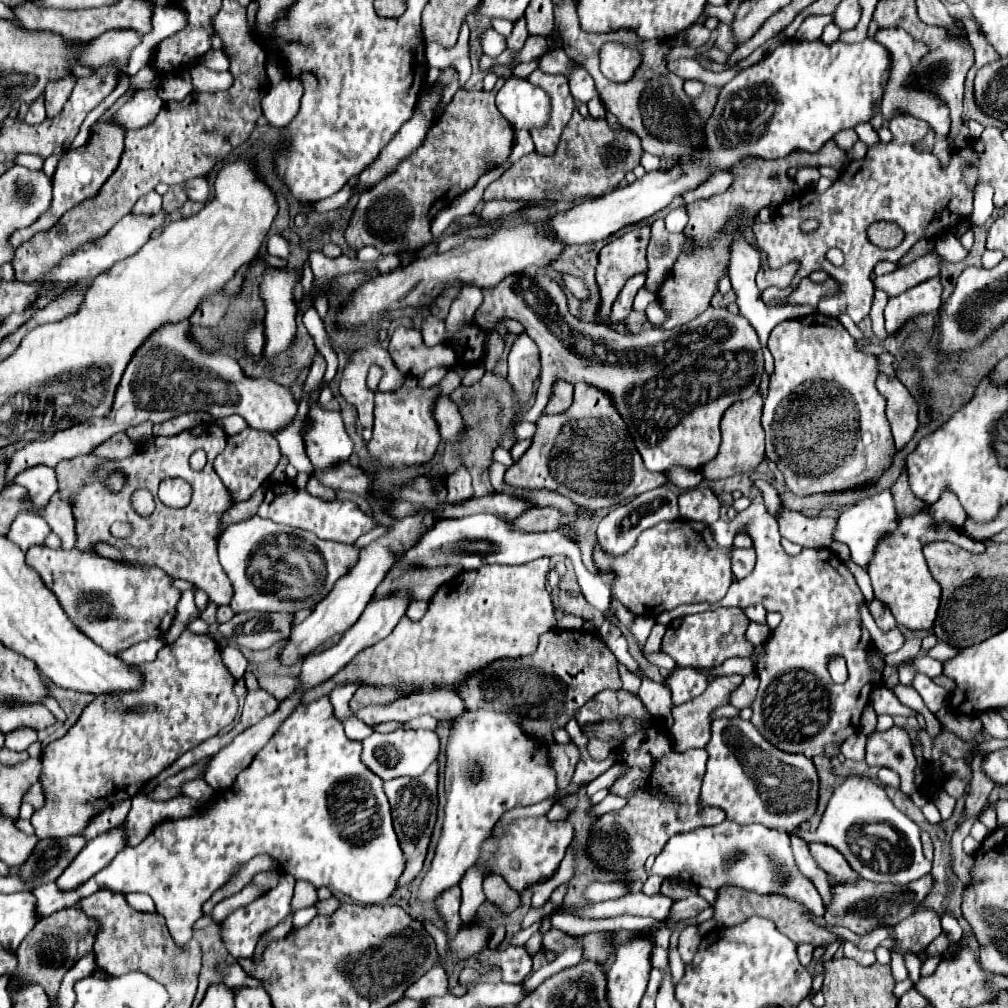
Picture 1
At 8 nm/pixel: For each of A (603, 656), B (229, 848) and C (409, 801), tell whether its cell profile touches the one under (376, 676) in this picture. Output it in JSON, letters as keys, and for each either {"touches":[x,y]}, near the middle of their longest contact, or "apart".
{"A":{"touches":[504,658]},"B":{"touches":[314,700]},"C":"apart"}

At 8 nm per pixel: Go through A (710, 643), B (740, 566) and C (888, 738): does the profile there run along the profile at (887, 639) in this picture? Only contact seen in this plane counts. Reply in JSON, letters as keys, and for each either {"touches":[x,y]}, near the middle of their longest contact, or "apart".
{"A":"apart","B":"apart","C":"apart"}

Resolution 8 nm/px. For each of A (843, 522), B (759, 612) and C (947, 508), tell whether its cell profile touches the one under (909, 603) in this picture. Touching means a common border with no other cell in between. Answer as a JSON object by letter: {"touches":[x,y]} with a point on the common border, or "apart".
{"A":{"touches":[880,539]},"B":"apart","C":{"touches":[942,522]}}

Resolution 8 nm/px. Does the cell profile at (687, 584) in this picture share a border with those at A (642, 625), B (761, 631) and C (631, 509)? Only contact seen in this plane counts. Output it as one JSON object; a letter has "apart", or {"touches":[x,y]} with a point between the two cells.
{"A":{"touches":[646,617]},"B":"apart","C":{"touches":[636,538]}}

